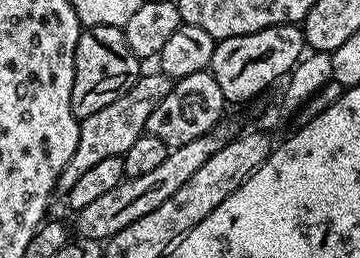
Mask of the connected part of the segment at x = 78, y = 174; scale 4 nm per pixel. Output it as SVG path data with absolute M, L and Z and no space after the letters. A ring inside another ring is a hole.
M160 72L142 73L130 90L119 100L114 100L112 104L107 104L100 112L95 112L95 116L87 116L79 122L79 144L75 144L75 152L71 155L62 174L58 176L56 189L62 195L67 196L71 188L77 183L87 171L95 164L100 164L108 158L120 158L139 140L139 136L145 133L147 119L151 117L151 112L155 112L157 105L166 98L167 92L171 92L174 79L171 79Z

